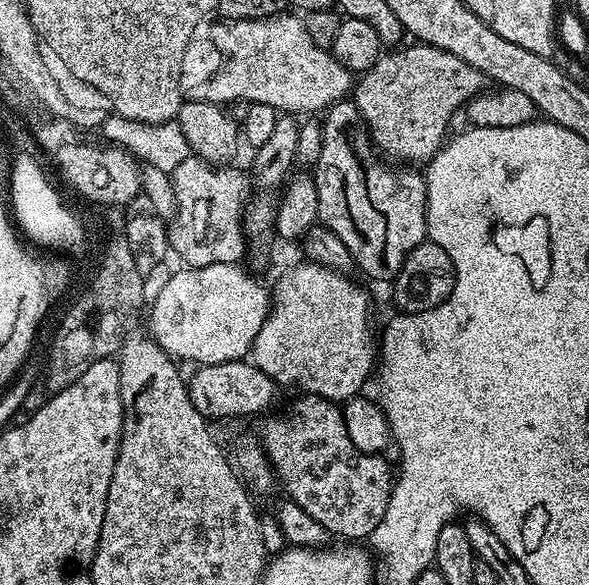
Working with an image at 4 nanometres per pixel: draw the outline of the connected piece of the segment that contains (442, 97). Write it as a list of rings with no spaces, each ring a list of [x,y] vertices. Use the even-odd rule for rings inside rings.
[[[424,43],[412,44],[406,49],[397,47],[386,52],[374,65],[360,74],[355,85],[355,100],[374,146],[382,154],[385,152],[390,157],[386,157],[390,162],[408,163],[417,167],[420,166],[420,161],[421,164],[427,163],[437,153],[439,143],[446,140],[445,132],[449,129],[449,120],[456,113],[458,116],[473,96],[486,88],[487,78],[484,73],[471,67],[471,63],[463,63],[463,59],[439,47]]]

